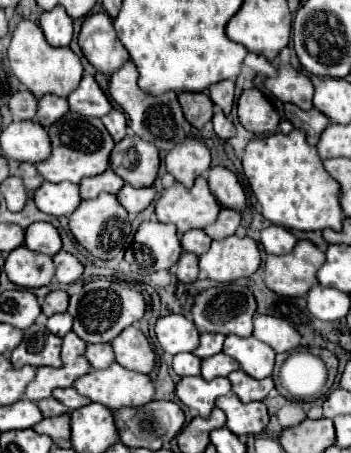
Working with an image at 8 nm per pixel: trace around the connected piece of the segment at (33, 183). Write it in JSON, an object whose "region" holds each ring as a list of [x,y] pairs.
{"region":[[[20,163],[20,177],[22,177],[24,187],[28,191],[34,191],[44,183],[42,175],[38,175],[38,171],[36,171],[36,167],[32,163]]]}

